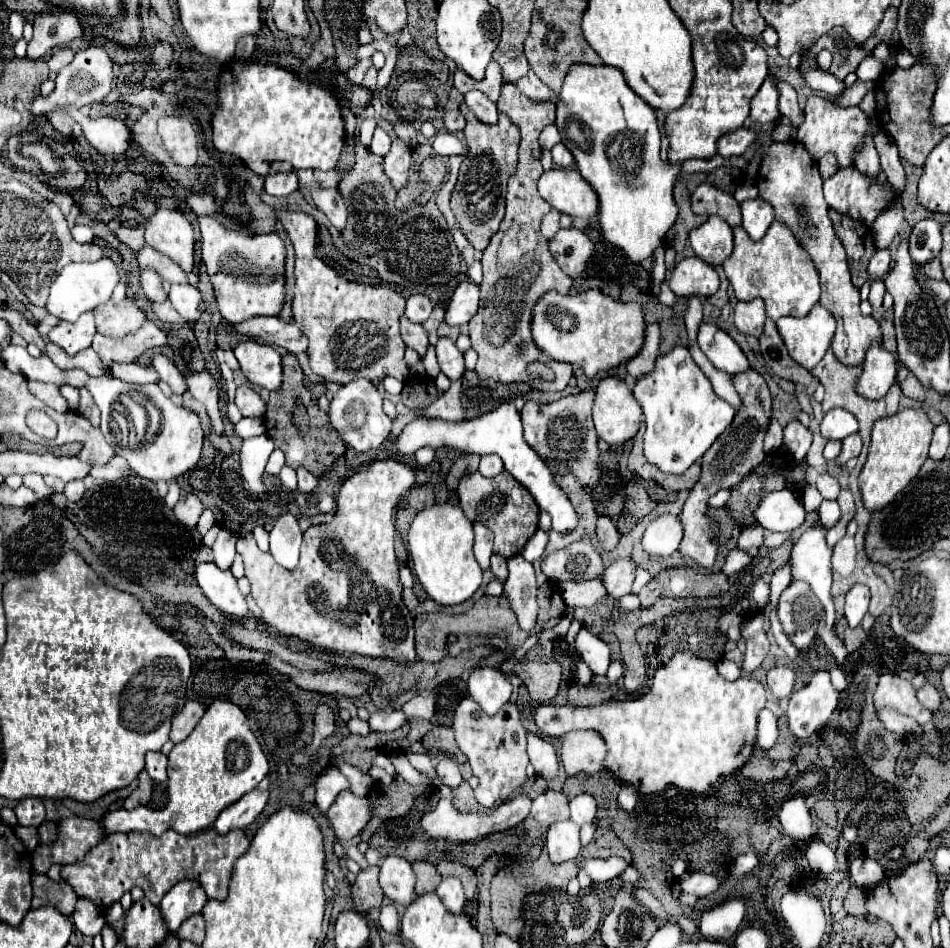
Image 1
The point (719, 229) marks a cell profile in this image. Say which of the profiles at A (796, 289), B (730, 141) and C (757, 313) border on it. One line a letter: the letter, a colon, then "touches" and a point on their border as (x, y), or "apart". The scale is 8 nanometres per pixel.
A: touches (733, 247)
B: apart
C: apart

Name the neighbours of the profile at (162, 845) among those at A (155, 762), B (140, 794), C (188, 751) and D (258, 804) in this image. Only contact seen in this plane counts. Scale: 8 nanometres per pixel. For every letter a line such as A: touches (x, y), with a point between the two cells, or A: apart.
A: apart
B: apart
C: touches (159, 835)
D: touches (225, 832)

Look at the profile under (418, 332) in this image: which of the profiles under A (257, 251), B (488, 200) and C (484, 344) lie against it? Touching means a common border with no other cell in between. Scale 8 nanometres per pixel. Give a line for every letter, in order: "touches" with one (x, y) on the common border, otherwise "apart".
A: apart
B: apart
C: apart

